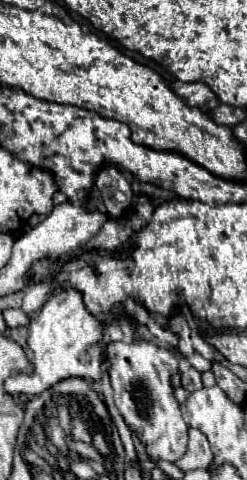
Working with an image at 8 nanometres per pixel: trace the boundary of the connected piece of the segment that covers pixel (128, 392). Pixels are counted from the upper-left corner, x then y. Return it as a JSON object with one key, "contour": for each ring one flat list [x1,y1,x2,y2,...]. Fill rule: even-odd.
{"contour":[[146,340,124,344,108,344,110,358,110,382,114,390,114,404,122,414,126,426,134,430,146,448,146,454,154,460,176,462,188,450,188,424,182,418,180,404,174,398,172,376,180,374,174,352,158,348]]}

